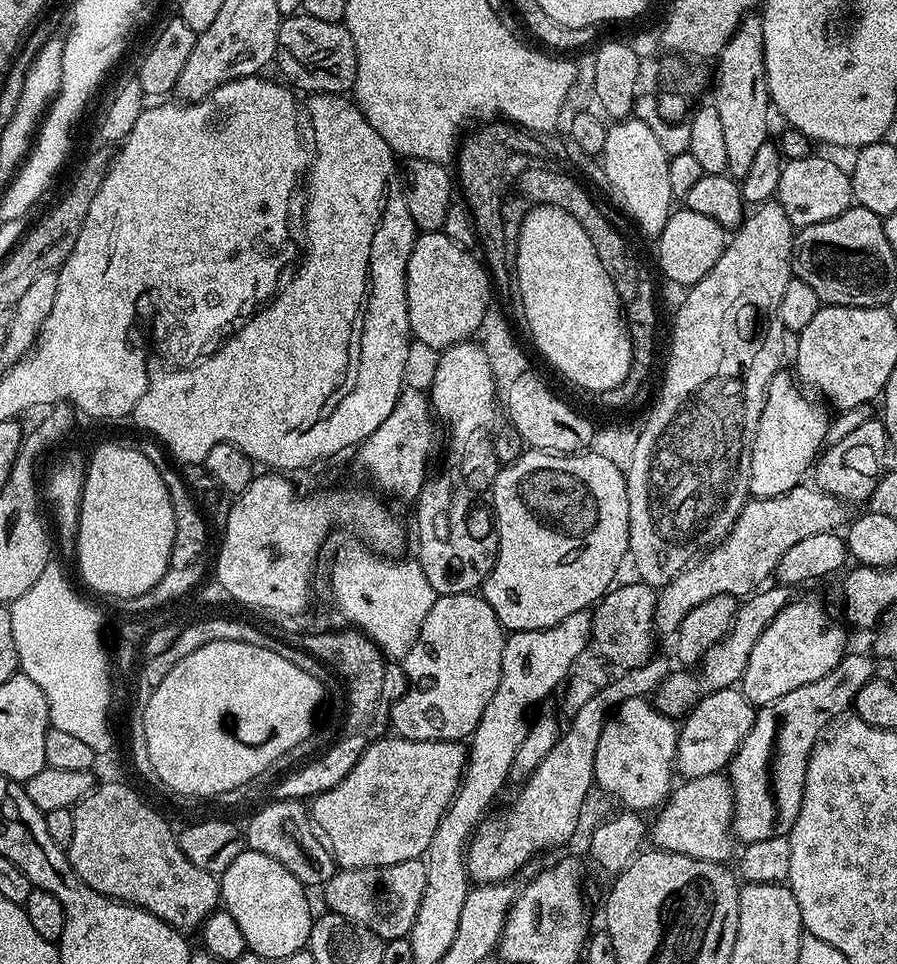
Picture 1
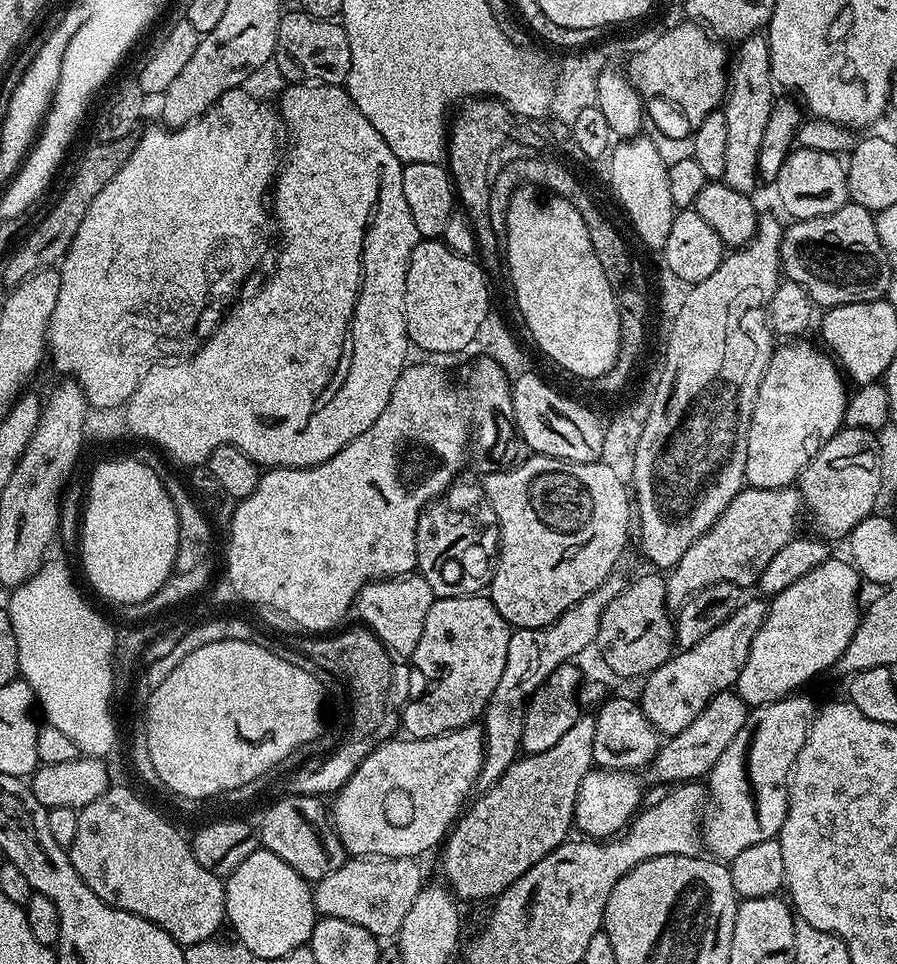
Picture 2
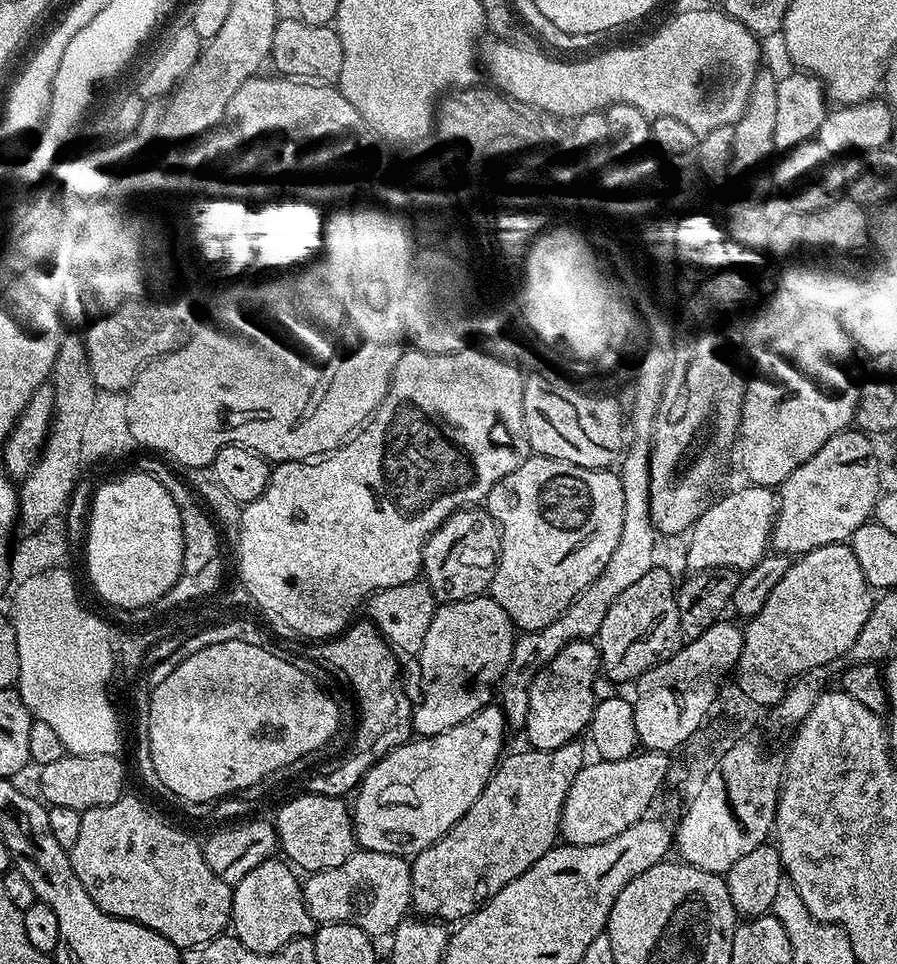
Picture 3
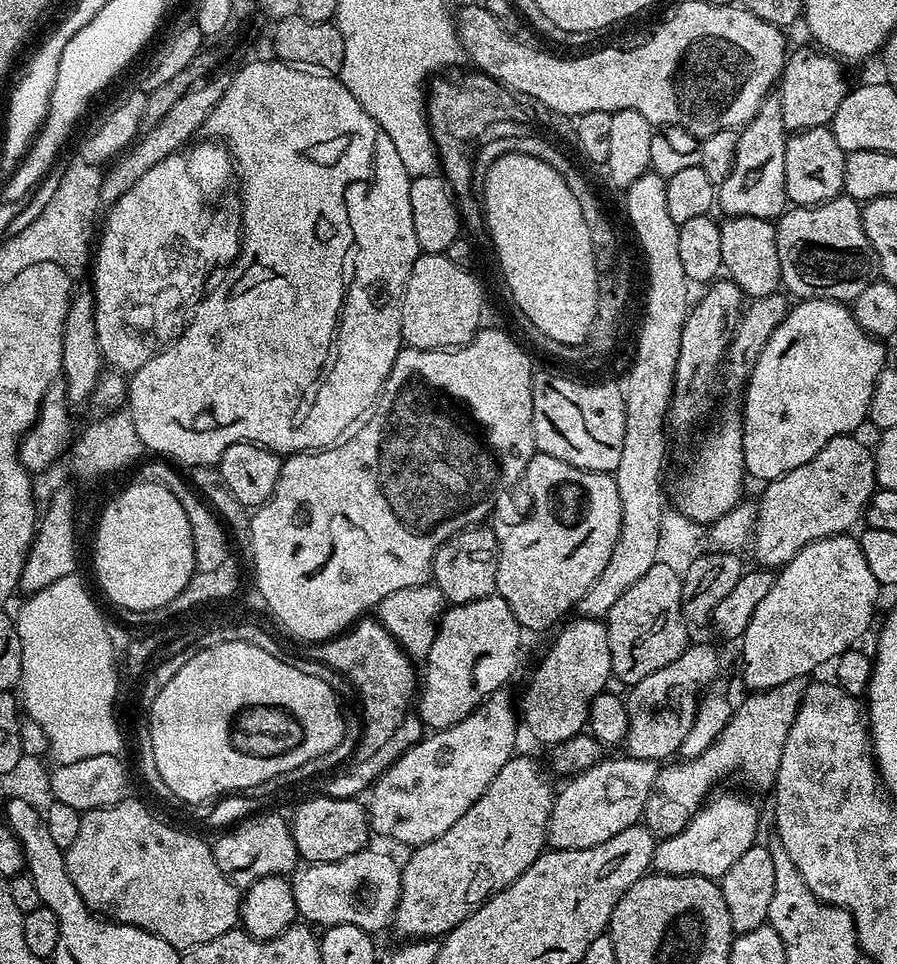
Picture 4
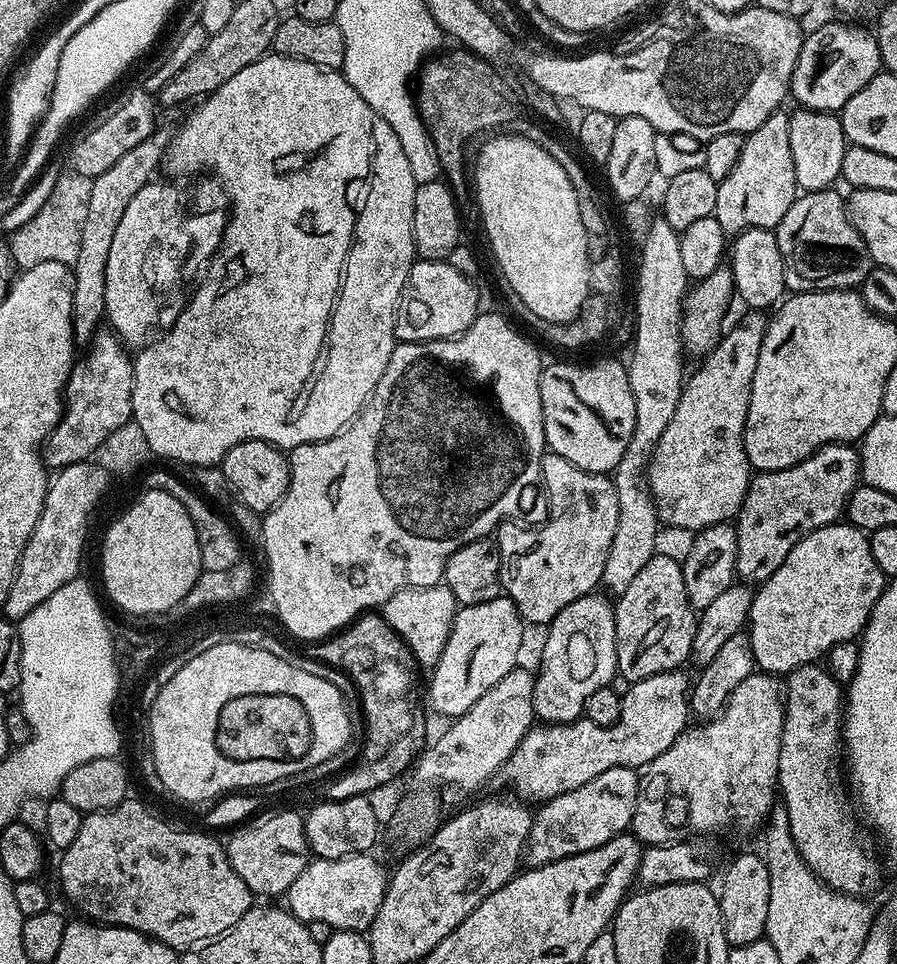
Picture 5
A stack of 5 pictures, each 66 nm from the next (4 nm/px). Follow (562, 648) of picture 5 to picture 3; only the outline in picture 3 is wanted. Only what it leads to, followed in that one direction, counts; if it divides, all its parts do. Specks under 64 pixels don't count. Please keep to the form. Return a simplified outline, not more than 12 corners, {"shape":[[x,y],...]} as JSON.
{"shape":[[572,640],[534,678],[522,731],[573,743],[596,709],[600,650]]}

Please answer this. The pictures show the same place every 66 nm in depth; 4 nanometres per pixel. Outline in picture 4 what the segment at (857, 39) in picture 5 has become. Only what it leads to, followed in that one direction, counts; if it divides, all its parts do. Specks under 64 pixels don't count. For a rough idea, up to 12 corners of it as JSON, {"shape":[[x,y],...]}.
{"shape":[[800,48],[778,81],[789,133],[831,125],[850,83],[841,61]]}

